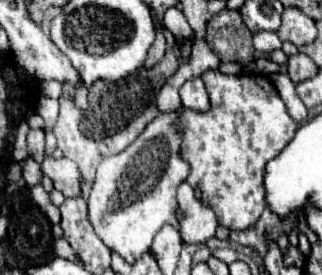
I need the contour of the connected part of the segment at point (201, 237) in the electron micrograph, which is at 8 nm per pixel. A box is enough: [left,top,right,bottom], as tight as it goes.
[178,182,218,244]

